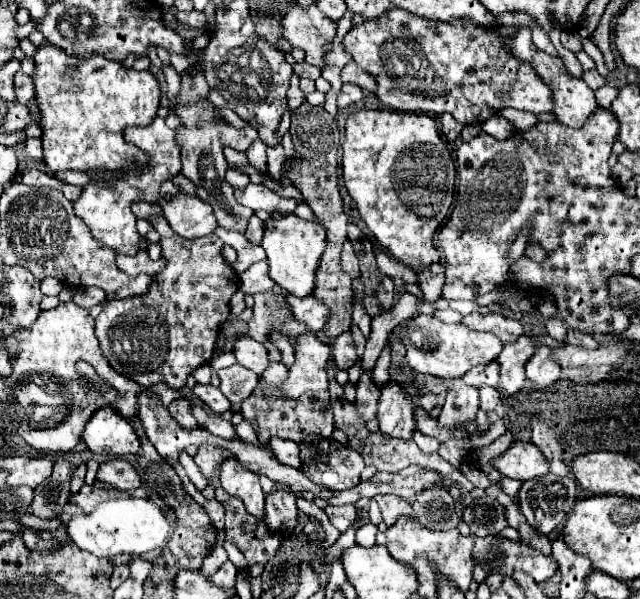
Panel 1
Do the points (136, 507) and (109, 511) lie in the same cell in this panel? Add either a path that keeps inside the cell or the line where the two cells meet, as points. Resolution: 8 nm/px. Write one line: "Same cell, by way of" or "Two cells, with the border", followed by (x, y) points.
Same cell, by way of (123, 511)

